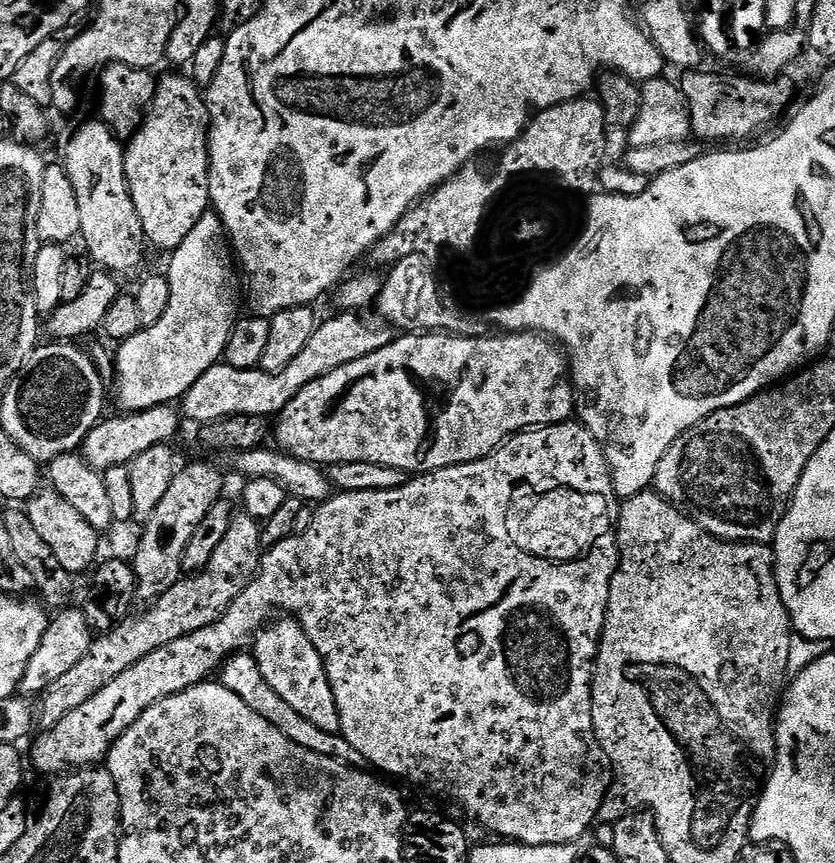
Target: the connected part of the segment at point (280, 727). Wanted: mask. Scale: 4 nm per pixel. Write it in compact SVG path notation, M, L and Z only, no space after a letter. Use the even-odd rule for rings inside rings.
M241 650L229 656L219 669L218 680L231 692L238 694L238 698L242 698L242 702L246 702L246 706L250 706L250 710L254 710L254 714L266 718L266 722L270 722L279 732L286 734L286 738L290 738L290 742L298 742L298 746L302 746L306 750L314 750L314 754L326 754L330 758L341 760L344 764L360 766L365 763L362 754L358 754L358 750L354 750L354 746L350 746L350 742L346 742L346 738L339 732L321 730L319 726L314 726L314 722L302 718L302 714L298 710L294 710L294 706L282 702L282 698L278 698L278 693L270 686L270 682L266 682L256 657L252 655L251 651Z

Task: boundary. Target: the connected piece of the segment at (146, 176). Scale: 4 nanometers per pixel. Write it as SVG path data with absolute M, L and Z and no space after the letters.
M187 75L168 76L160 80L150 107L136 133L124 149L126 182L134 198L134 210L142 222L144 239L149 245L161 248L164 254L186 242L186 234L194 230L198 218L209 211L208 198L208 106L201 89Z

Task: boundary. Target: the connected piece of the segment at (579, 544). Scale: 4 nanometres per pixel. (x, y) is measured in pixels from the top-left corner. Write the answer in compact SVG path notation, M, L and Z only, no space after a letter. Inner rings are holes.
M514 480L512 492L510 492L510 532L512 532L512 544L516 548L526 548L544 556L554 558L568 558L572 554L578 554L580 550L586 550L586 546L598 546L598 542L604 542L606 530L612 530L618 524L618 497L610 496L610 502L604 494L598 492L586 492L582 486L574 486L572 482L550 482L548 486L533 488L528 480Z

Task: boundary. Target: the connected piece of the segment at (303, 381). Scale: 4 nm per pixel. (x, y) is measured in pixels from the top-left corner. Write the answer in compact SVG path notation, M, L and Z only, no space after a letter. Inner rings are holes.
M337 311L328 321L317 323L314 338L302 346L298 358L277 372L262 372L259 368L238 370L223 362L214 365L188 393L182 397L182 412L185 417L197 420L203 426L211 420L221 420L234 414L258 414L269 418L275 417L302 390L314 382L314 378L322 378L322 374L330 374L330 370L338 370L338 366L346 366L346 362L358 362L358 358L366 358L366 354L374 354L374 350L382 350L390 346L394 338L394 329L383 316L375 311L360 312Z

